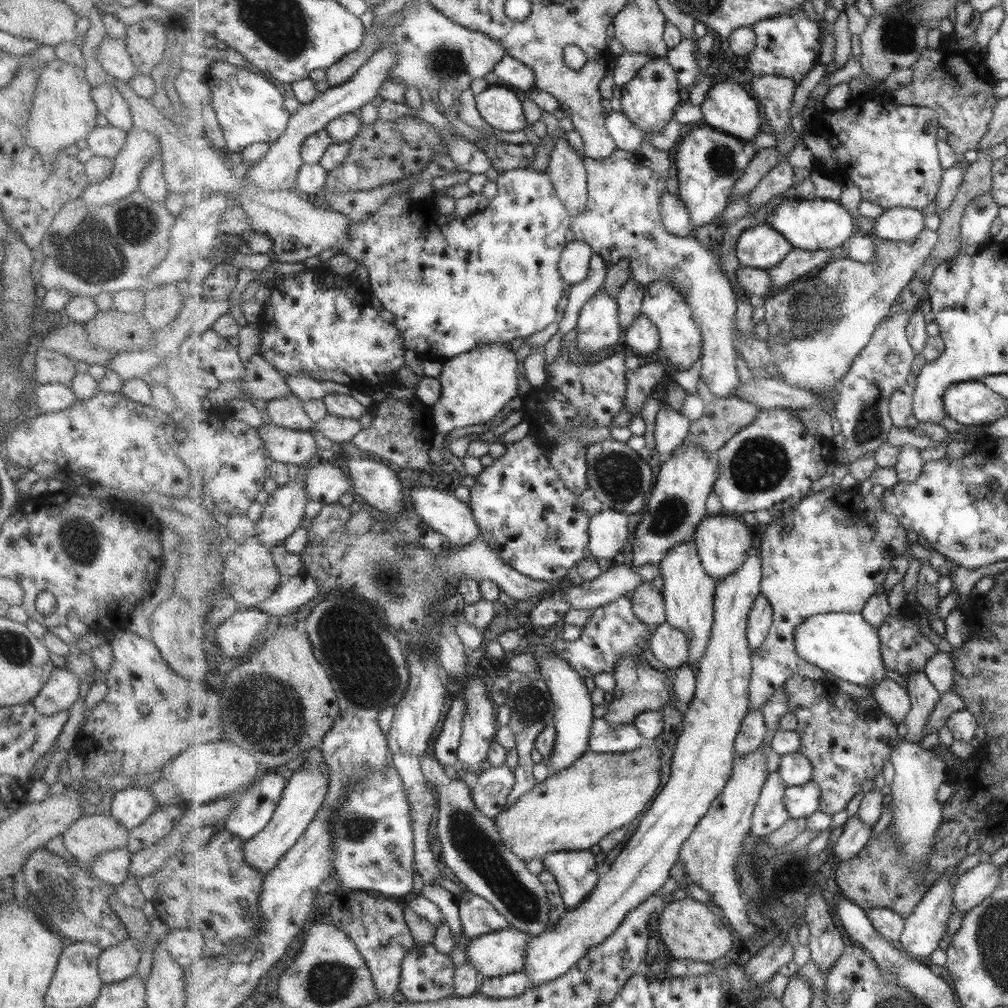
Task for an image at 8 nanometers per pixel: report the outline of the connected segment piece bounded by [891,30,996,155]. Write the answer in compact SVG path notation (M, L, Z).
M978 31L968 37L943 36L940 47L927 47L912 66L909 86L891 93L893 103L904 106L931 108L939 115L941 127L948 132L948 143L958 154L978 151L989 133L995 111L993 88L995 81L986 59L987 50L978 49Z

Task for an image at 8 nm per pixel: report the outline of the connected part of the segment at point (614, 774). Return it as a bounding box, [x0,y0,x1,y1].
[496,742,661,863]

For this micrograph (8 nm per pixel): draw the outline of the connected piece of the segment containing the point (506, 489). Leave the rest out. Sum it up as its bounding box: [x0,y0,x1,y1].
[470,434,591,582]

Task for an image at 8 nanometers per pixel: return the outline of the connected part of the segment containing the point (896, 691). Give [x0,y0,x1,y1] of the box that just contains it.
[873,678,912,726]

